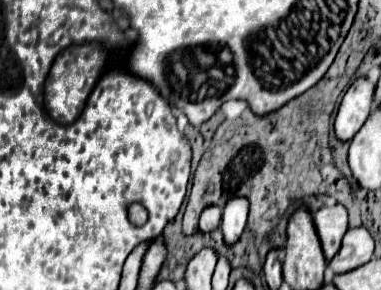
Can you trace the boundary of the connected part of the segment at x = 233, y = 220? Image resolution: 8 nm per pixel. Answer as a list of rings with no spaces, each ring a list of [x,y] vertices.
[[[235,195],[227,201],[227,205],[223,207],[223,219],[221,219],[221,229],[223,229],[225,243],[235,243],[239,239],[239,235],[245,231],[247,215],[249,215],[247,197]]]

